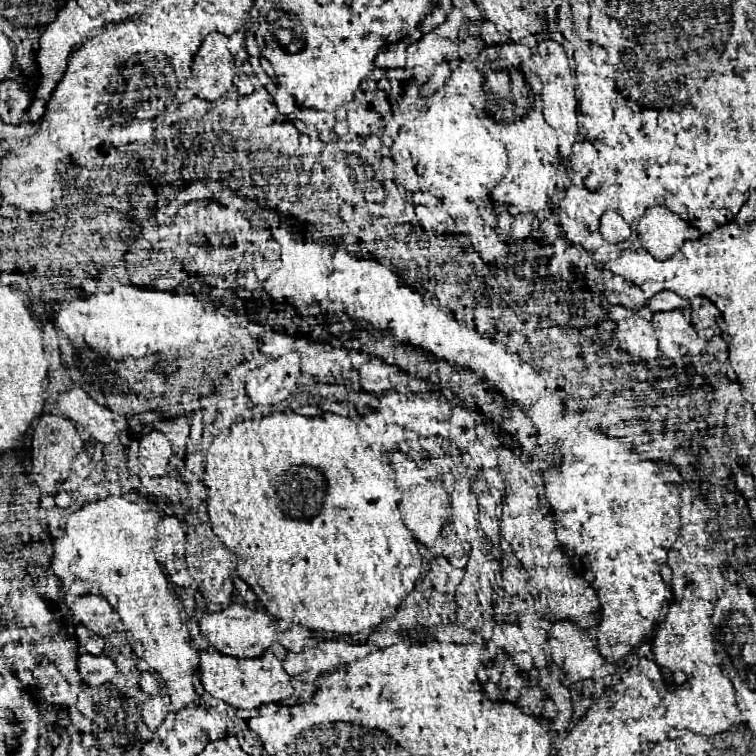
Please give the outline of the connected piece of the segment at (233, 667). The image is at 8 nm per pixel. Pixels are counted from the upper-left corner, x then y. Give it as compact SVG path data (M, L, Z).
M202 651L198 655L198 667L202 675L204 689L214 697L232 705L236 709L260 709L262 705L270 703L286 703L292 697L292 683L290 675L284 669L284 663L270 651L266 651L260 659L236 659L224 655L220 651Z

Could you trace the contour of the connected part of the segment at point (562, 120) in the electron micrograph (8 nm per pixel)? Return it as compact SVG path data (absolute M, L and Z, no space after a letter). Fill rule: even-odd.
M542 39L534 49L532 49L532 71L540 79L542 85L542 113L546 123L556 131L558 143L560 143L560 155L568 157L572 143L574 143L574 133L576 133L576 101L574 101L574 77L572 77L572 67L570 61L562 49L560 43L552 39Z

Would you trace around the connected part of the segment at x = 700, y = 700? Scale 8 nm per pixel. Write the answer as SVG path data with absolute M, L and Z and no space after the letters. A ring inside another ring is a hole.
M702 665L688 683L664 689L664 711L672 727L696 731L700 735L716 735L738 719L734 687L718 665Z

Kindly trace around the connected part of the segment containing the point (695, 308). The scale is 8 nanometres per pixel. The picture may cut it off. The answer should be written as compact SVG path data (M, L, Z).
M694 297L690 301L690 305L692 305L692 323L696 327L702 327L702 329L704 327L712 327L714 321L716 321L716 317L720 315L718 309L716 309L716 305L712 301L704 299L704 297Z

